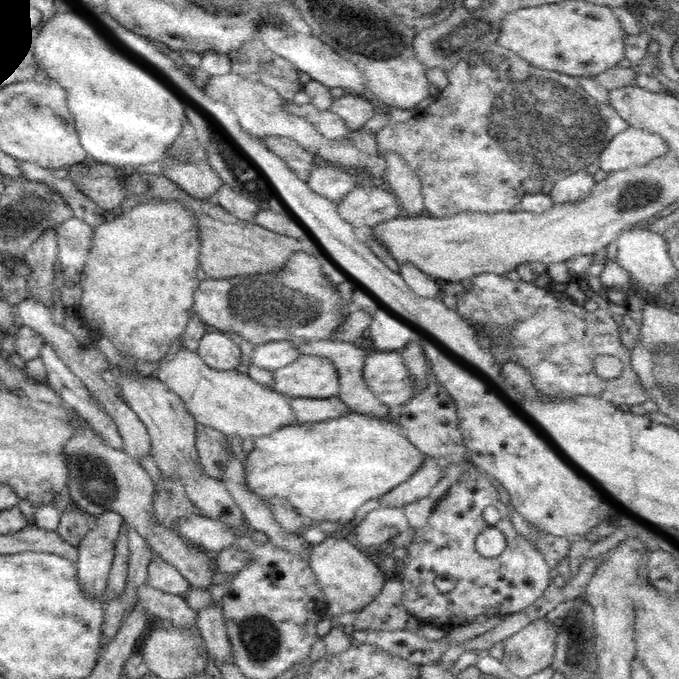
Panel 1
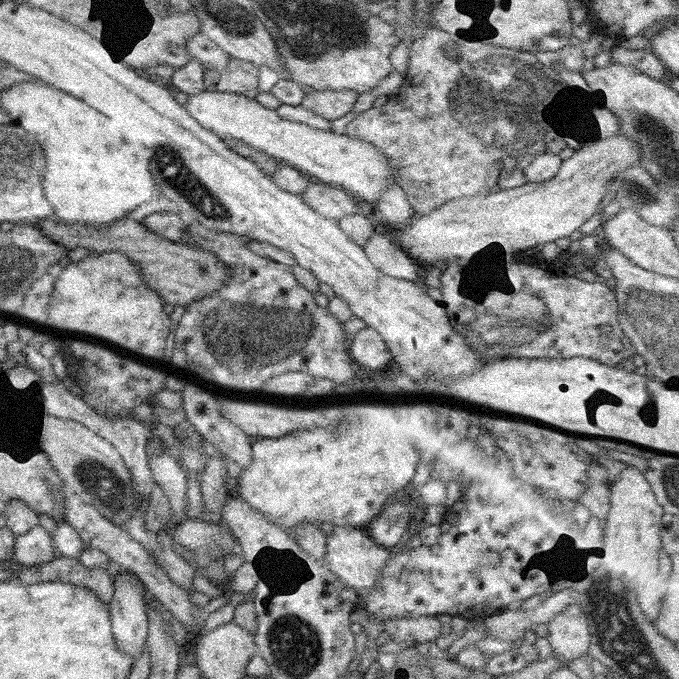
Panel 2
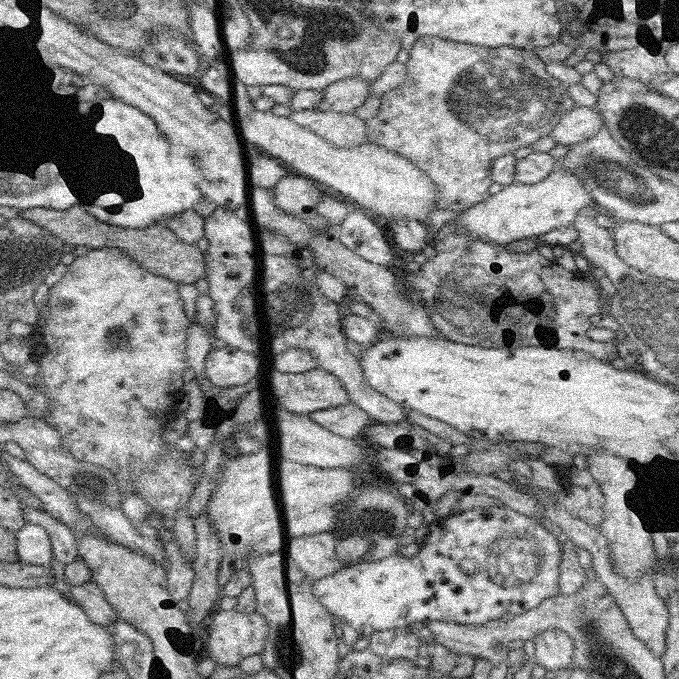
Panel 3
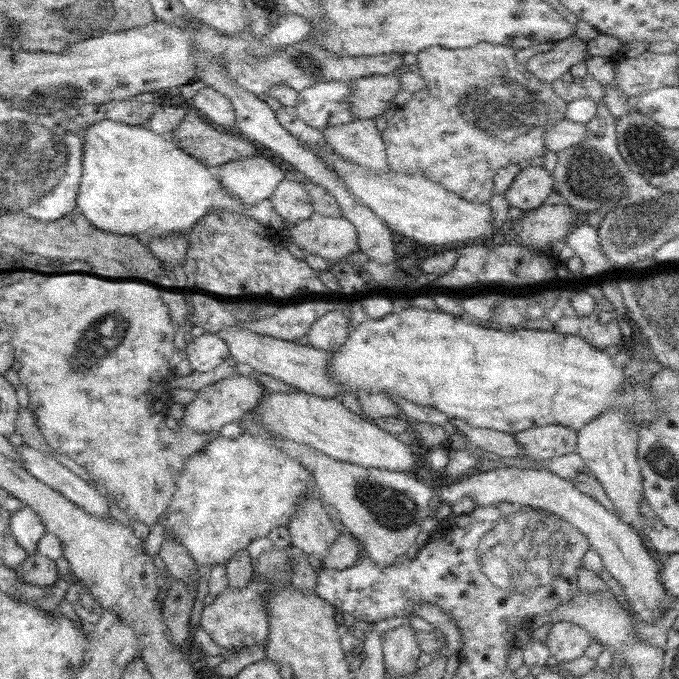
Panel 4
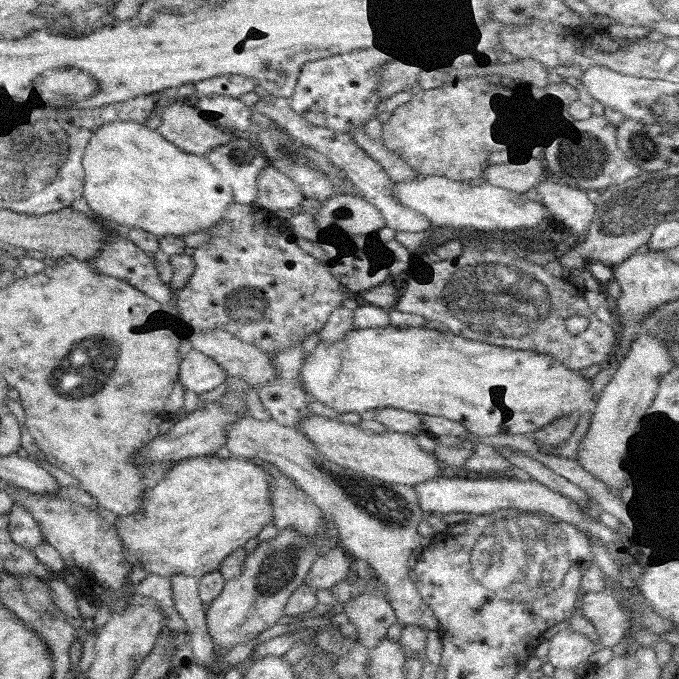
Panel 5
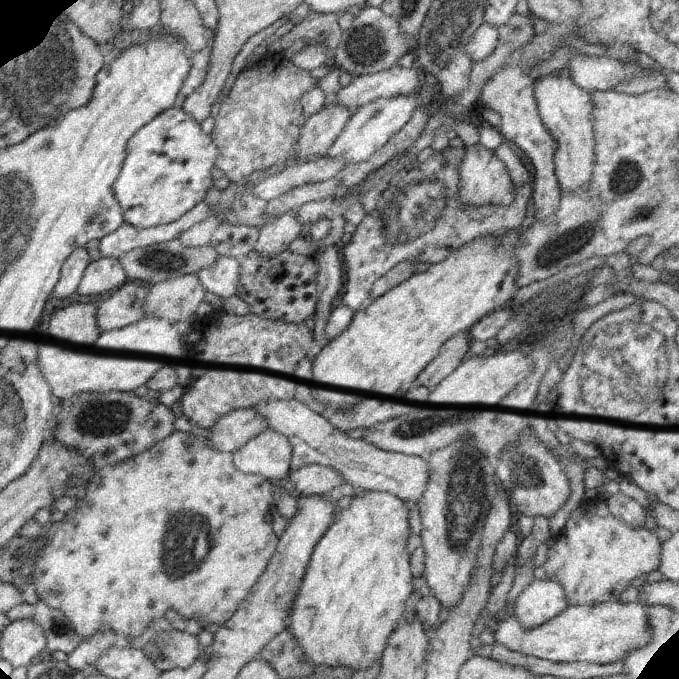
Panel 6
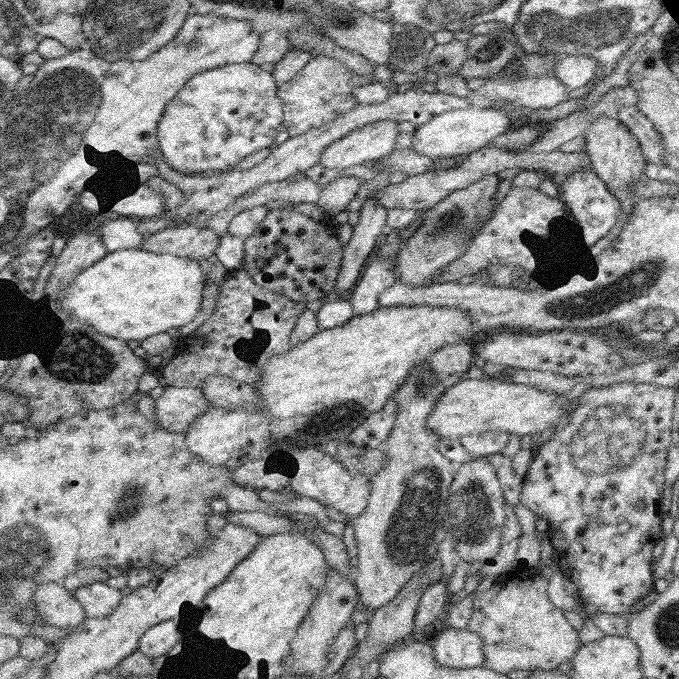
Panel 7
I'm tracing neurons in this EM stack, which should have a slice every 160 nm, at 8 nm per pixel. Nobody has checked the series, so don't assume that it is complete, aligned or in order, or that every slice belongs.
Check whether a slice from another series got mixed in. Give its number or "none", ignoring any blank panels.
none

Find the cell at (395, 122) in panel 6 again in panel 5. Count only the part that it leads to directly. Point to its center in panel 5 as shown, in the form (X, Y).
(446, 203)

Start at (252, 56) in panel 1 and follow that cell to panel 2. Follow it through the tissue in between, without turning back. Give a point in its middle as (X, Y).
(240, 77)

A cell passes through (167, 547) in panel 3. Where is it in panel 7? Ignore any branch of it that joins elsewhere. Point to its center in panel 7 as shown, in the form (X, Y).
(112, 487)

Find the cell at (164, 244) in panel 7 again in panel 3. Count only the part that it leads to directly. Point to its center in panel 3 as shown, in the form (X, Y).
(294, 193)

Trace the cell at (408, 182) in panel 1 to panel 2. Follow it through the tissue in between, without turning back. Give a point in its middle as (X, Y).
(394, 208)

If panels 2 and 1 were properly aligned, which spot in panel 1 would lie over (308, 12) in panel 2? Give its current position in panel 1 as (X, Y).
(347, 16)

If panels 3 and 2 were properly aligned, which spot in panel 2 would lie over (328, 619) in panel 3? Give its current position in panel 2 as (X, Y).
(346, 613)

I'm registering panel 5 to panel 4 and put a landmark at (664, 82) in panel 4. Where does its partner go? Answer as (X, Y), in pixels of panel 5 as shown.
(664, 74)

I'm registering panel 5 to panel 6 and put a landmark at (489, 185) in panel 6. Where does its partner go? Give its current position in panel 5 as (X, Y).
(561, 335)

